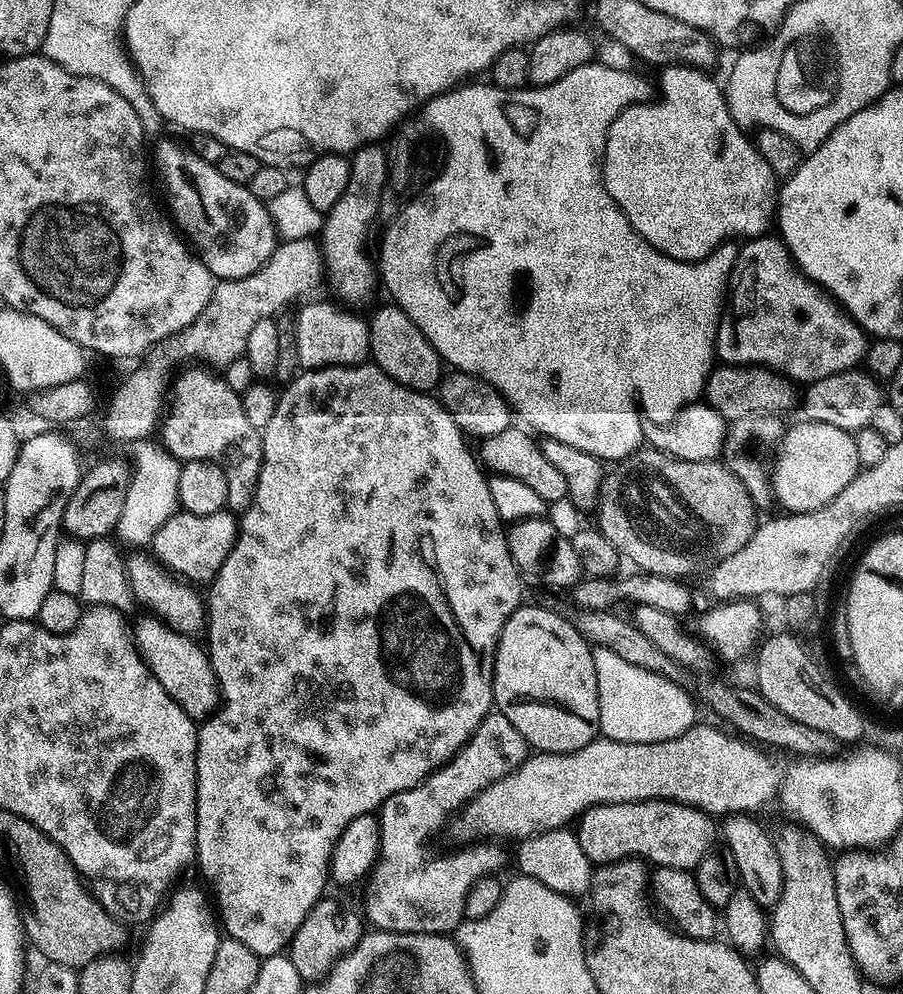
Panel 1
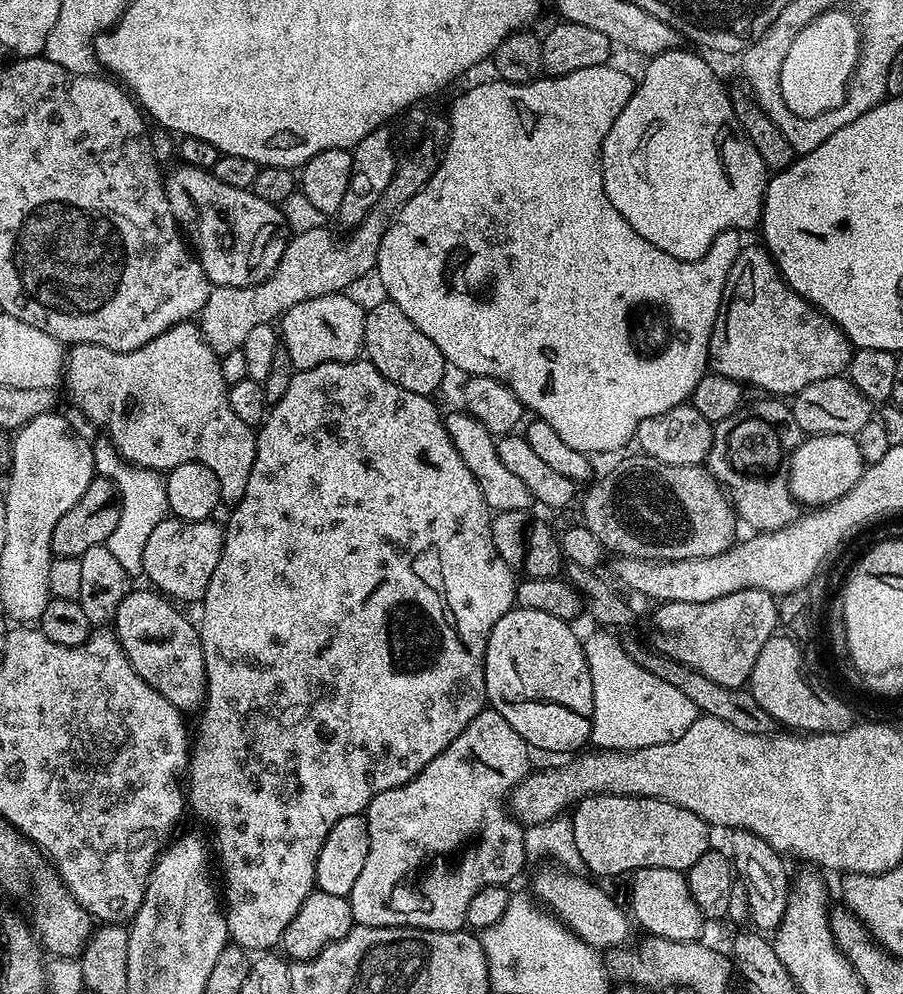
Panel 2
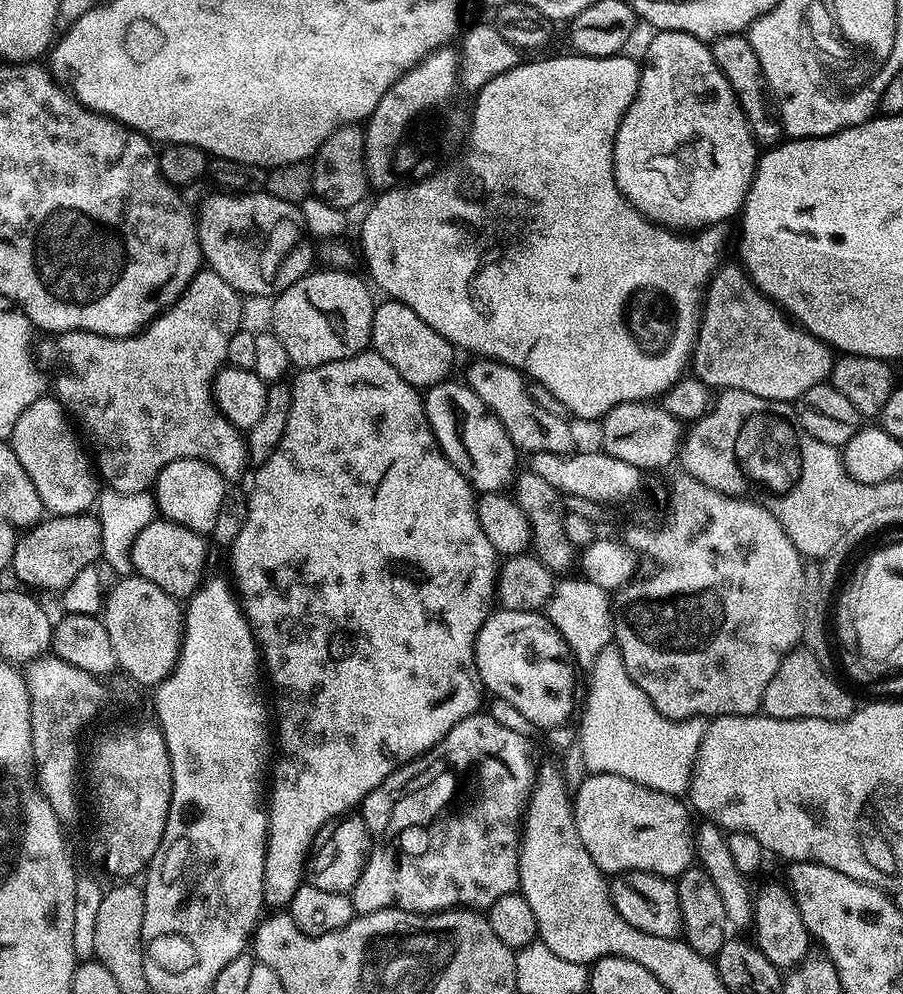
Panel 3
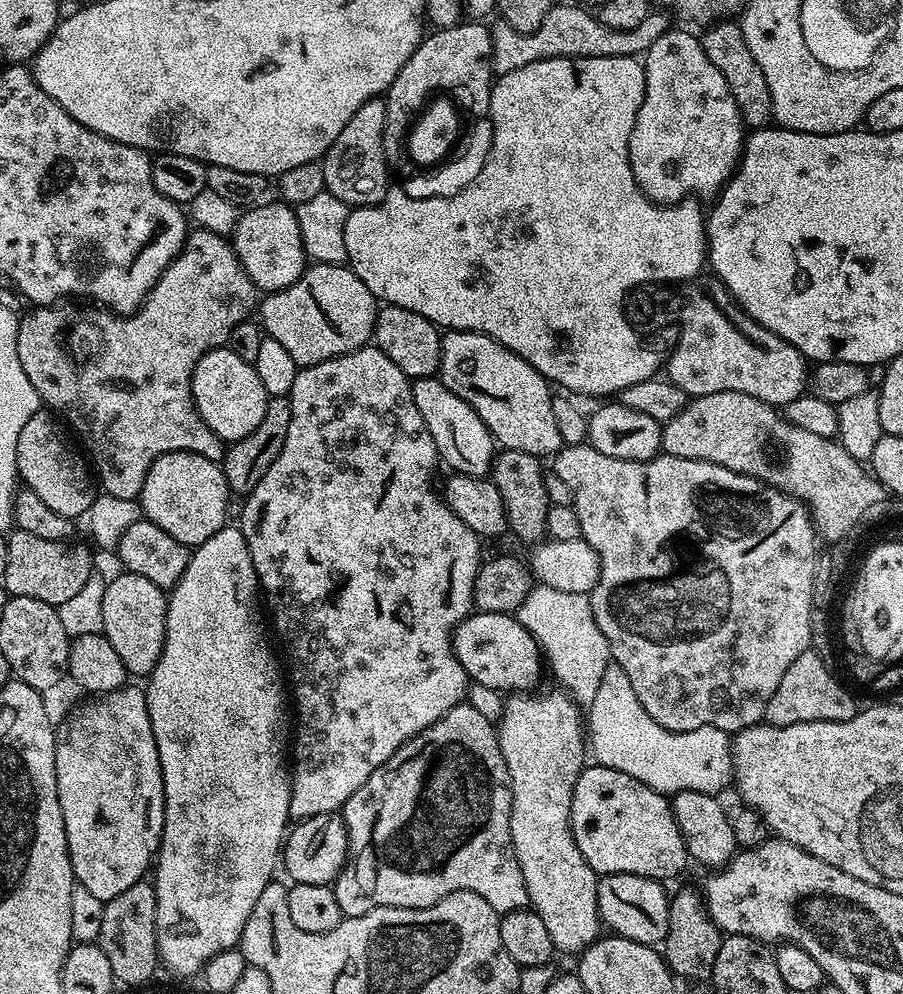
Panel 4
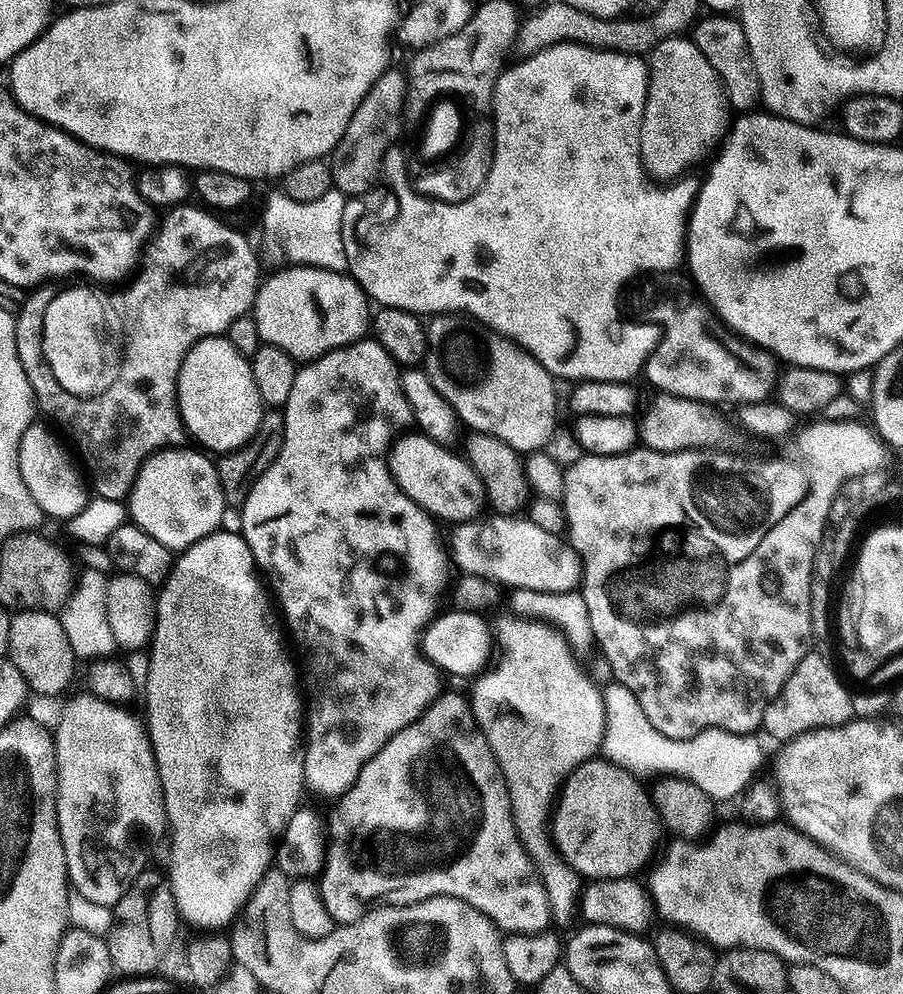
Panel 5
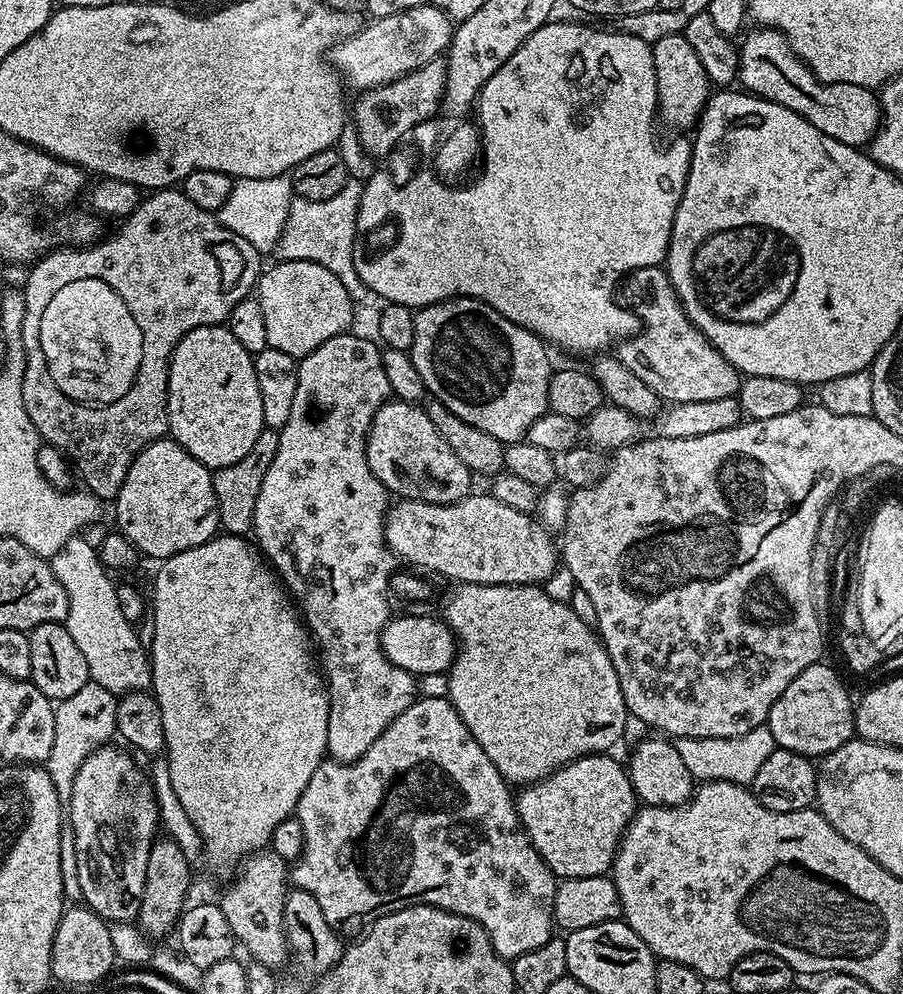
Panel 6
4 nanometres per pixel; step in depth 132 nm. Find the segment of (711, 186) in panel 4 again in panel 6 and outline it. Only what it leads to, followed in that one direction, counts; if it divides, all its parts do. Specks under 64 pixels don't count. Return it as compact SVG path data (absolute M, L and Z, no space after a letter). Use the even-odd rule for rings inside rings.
M682 34L663 36L657 44L652 45L652 57L656 75L656 102L659 119L663 123L665 120L672 128L680 128L676 130L691 129L700 119L700 114L704 111L710 95L710 81L706 70L702 70L702 62L698 62L698 54L694 54L694 46L690 46L690 42L686 42L686 38Z

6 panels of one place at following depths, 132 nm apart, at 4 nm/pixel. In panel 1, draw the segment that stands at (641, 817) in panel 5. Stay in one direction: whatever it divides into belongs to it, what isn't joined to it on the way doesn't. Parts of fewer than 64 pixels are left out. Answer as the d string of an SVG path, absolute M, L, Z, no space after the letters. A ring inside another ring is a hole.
M635 800L625 804L599 804L586 810L579 817L574 833L586 858L596 866L639 858L652 866L692 870L713 847L712 835L717 835L718 828L712 820L709 813L673 800Z

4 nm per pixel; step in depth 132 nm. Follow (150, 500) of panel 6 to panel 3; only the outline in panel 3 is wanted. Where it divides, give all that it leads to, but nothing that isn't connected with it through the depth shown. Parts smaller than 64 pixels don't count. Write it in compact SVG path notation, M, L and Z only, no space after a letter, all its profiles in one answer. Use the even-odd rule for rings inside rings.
M182 458L178 462L170 462L170 466L158 474L154 485L156 507L163 519L172 520L201 534L209 534L215 530L220 511L224 508L224 487L225 478L214 470L214 466L194 458Z

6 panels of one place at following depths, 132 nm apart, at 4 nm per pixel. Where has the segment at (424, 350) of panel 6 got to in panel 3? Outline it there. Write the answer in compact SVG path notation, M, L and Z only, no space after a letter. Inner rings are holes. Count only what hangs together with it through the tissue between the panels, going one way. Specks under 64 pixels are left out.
M480 358L475 362L477 364L469 370L466 383L499 418L517 450L524 454L549 452L559 456L569 455L573 451L572 428L567 424L567 419L550 414L550 410L542 410L542 406L538 406L538 402L534 402L534 398L531 397L525 377L521 373L498 360Z

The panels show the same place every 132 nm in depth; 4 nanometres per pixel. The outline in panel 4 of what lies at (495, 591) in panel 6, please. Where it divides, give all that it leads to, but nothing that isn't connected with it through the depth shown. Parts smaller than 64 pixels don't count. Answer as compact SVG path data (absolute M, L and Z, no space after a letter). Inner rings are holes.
M557 690L558 692L540 692L535 694L516 694L511 697L512 700L505 706L505 716L501 718L500 724L498 720L498 735L500 738L500 749L502 756L508 767L508 779L512 785L512 809L510 810L510 838L514 846L514 854L518 858L518 866L522 870L522 878L526 882L526 892L528 894L528 902L533 912L538 914L538 918L542 918L547 932L550 934L550 942L553 949L557 953L573 952L579 954L585 952L591 944L599 940L602 935L602 921L600 919L600 911L598 910L598 886L600 885L598 873L590 867L586 862L586 858L582 858L582 850L578 850L578 846L574 842L574 834L572 833L572 795L574 794L574 786L578 782L580 773L586 767L584 761L584 752L586 756L586 720L582 715L582 708L575 703L568 692Z

